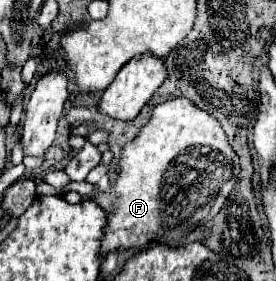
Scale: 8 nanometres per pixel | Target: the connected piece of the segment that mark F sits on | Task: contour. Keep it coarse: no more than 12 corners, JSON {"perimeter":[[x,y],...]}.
{"perimeter":[[188,98],[124,146],[104,256],[174,244],[240,176],[222,124]]}

